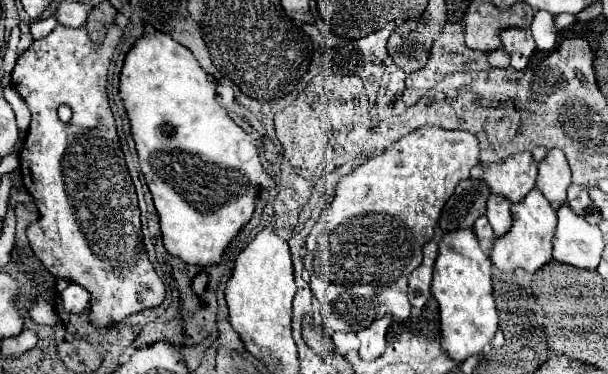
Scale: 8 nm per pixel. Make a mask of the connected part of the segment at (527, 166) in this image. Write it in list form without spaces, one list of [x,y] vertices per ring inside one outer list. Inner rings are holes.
[[[520,152],[508,160],[482,166],[482,178],[492,192],[506,196],[510,202],[522,200],[536,184],[538,164],[530,152]]]

